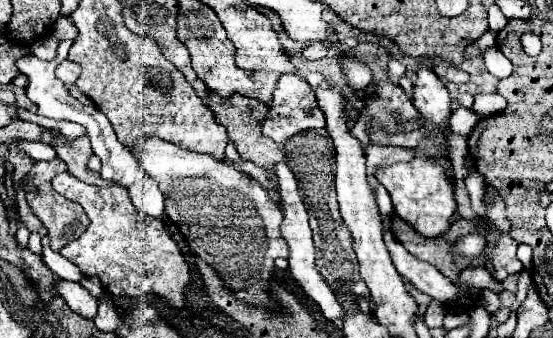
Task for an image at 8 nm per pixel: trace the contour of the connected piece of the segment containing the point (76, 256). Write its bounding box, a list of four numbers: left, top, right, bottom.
[53,172,189,308]

